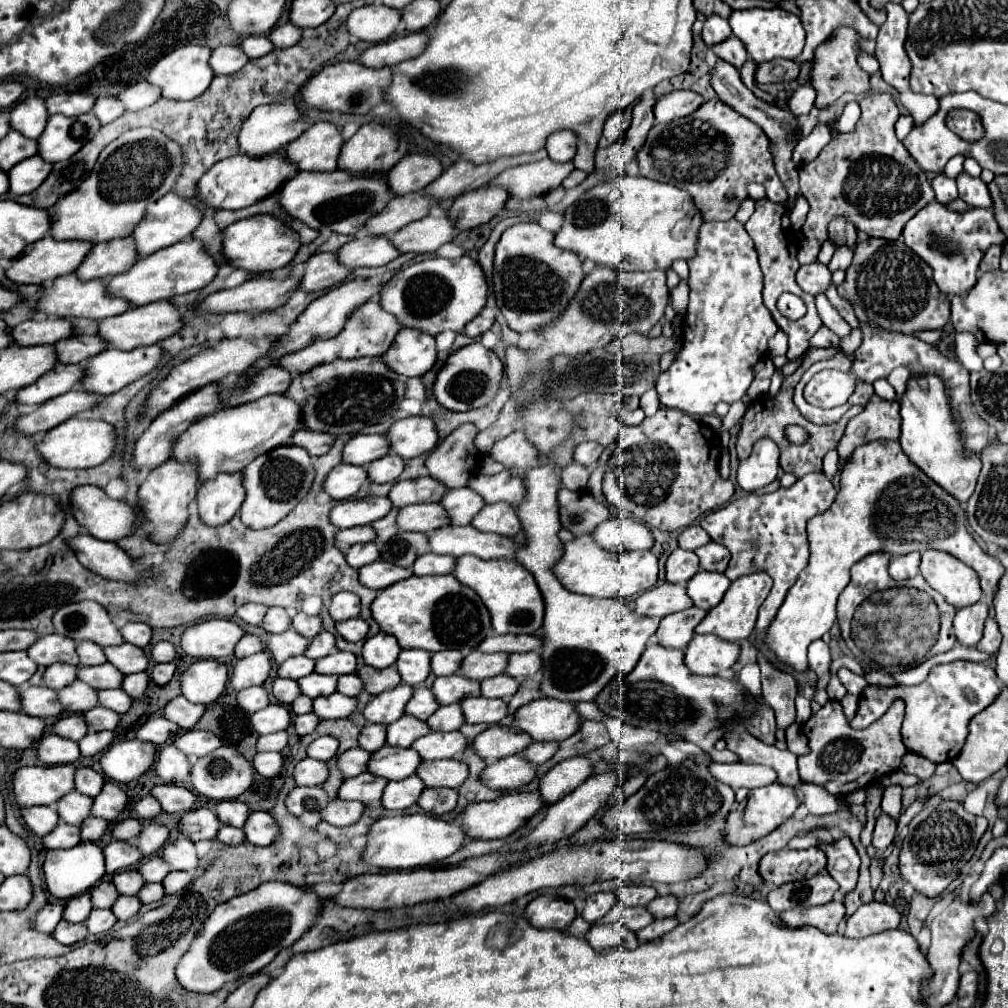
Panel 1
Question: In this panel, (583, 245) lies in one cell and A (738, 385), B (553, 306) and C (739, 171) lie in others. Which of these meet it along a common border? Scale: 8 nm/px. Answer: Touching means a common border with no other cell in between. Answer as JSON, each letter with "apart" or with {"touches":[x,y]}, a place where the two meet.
{"A":{"touches":[696,242]},"B":{"touches":[563,248]},"C":{"touches":[677,188]}}

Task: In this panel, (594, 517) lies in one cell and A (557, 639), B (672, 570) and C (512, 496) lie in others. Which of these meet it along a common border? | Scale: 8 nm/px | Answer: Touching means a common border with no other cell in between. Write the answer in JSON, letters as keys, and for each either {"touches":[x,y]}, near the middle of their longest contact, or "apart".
{"A":{"touches":[558,508]},"B":"apart","C":"apart"}

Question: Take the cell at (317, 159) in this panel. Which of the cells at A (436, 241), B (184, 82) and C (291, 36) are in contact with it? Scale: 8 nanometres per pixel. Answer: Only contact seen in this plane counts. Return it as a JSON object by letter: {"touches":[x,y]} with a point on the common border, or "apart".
{"A":"apart","B":"apart","C":"apart"}

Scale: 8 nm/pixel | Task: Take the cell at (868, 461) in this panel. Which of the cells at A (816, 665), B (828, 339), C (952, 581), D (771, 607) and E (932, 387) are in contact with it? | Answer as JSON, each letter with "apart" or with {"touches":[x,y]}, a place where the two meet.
{"A":{"touches":[807,650]},"B":"apart","C":{"touches":[962,561]},"D":{"touches":[807,563]},"E":{"touches":[926,474]}}

